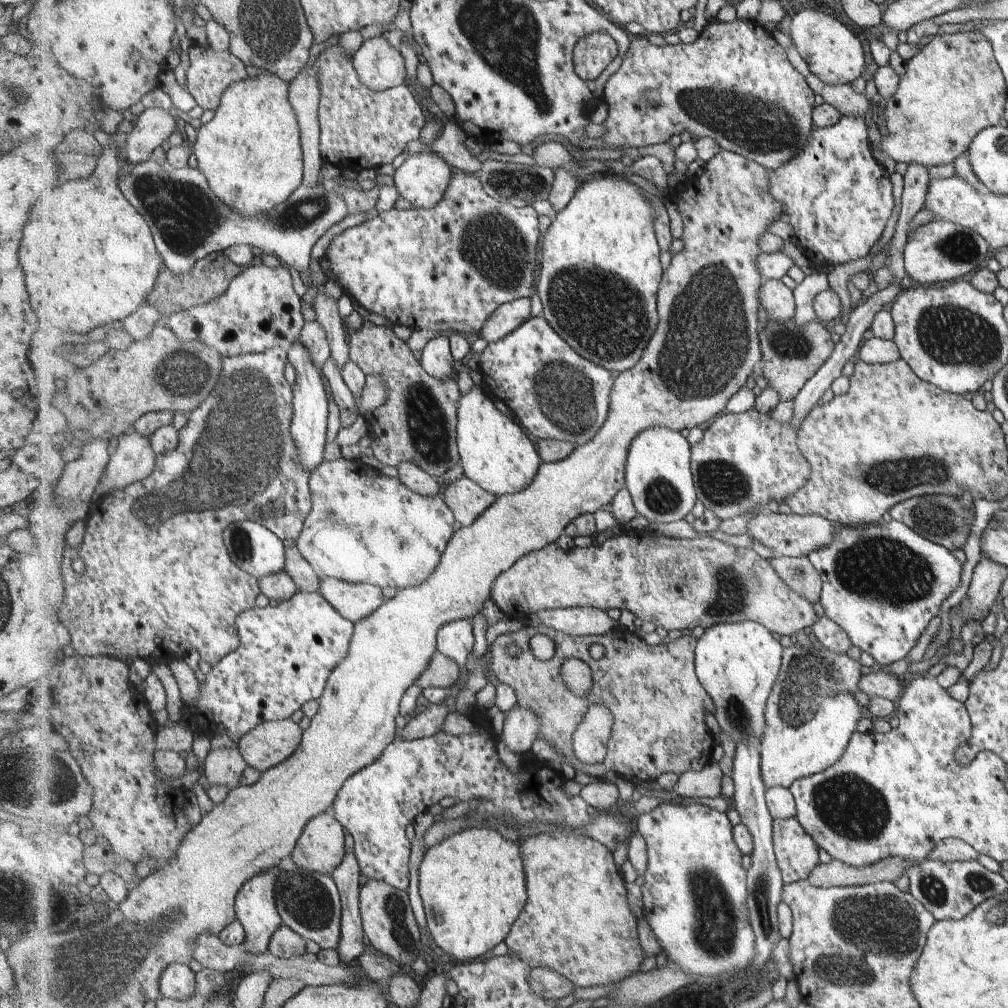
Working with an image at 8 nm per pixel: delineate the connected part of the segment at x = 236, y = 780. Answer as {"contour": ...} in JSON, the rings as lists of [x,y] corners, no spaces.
{"contour":[[[217,748],[208,752],[204,761],[205,777],[210,786],[241,787],[243,772],[248,768],[239,748]]]}

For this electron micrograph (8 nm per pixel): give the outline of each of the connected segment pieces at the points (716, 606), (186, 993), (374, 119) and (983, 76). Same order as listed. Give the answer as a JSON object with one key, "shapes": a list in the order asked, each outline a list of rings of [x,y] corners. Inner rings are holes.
{"shapes":[[[[644,530],[608,538],[601,546],[563,550],[559,544],[531,552],[519,560],[510,570],[503,572],[493,586],[490,599],[509,618],[517,614],[526,617],[539,610],[556,610],[568,607],[596,607],[603,611],[627,610],[643,621],[661,626],[669,632],[688,630],[699,626],[704,630],[715,624],[755,621],[771,632],[788,635],[809,630],[819,618],[813,602],[803,598],[779,576],[770,560],[761,558],[751,548],[737,548],[701,536],[693,540],[659,536]]],[[[181,962],[169,964],[161,978],[159,978],[159,990],[163,998],[187,1001],[192,999],[197,990],[197,980],[195,972]]],[[[338,44],[323,50],[319,54],[317,68],[320,70],[321,81],[320,107],[318,110],[318,117],[320,120],[321,154],[323,155],[325,162],[331,163],[340,170],[351,169],[361,171],[369,168],[375,170],[381,166],[381,164],[389,164],[390,162],[393,162],[393,160],[395,160],[401,152],[405,152],[405,149],[408,148],[407,144],[409,144],[409,142],[413,142],[413,140],[420,140],[422,130],[427,124],[427,118],[425,118],[426,109],[421,108],[422,104],[419,102],[419,98],[413,92],[413,88],[407,83],[403,83],[402,85],[384,91],[371,90],[366,84],[363,84],[362,80],[359,78],[358,72],[356,71],[355,65],[352,61],[352,56],[353,55],[347,55],[343,48],[340,48]]],[[[938,31],[930,39],[903,64],[905,73],[900,76],[897,90],[882,101],[887,136],[881,137],[879,142],[883,156],[907,165],[921,164],[925,168],[953,162],[967,150],[978,132],[987,126],[997,125],[1003,118],[1003,106],[1007,98],[1002,69],[994,59],[993,49],[982,32]]]]}

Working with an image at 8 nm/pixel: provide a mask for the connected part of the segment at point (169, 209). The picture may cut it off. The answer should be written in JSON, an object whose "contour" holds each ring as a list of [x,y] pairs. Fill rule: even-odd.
{"contour":[[[152,159],[124,166],[118,175],[118,185],[131,204],[146,217],[164,264],[178,275],[189,274],[198,260],[211,253],[223,253],[233,245],[249,245],[258,253],[275,255],[282,264],[297,270],[309,287],[312,284],[311,250],[333,224],[348,214],[348,204],[342,195],[325,191],[319,182],[314,187],[302,184],[269,212],[248,217],[231,209],[213,192],[199,166],[178,169],[168,162],[157,164]]]}

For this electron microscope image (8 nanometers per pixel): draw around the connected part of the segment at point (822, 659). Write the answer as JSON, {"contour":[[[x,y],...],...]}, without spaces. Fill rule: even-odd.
{"contour":[[[794,644],[790,648],[786,648],[784,650],[782,671],[779,673],[777,683],[775,683],[773,692],[771,693],[766,708],[767,730],[765,730],[765,734],[761,739],[762,775],[764,780],[766,781],[766,786],[768,789],[770,789],[771,787],[790,788],[791,786],[793,786],[793,783],[796,780],[821,773],[824,770],[827,770],[828,768],[831,768],[835,766],[835,764],[837,764],[837,761],[843,756],[843,753],[846,751],[851,737],[855,734],[855,732],[857,732],[857,722],[859,722],[860,718],[864,718],[865,716],[867,716],[865,708],[857,704],[857,700],[855,700],[855,696],[853,696],[853,693],[861,690],[861,679],[867,671],[868,670],[866,669],[866,667],[862,666],[859,660],[851,658],[848,653],[837,654],[837,652],[833,652],[833,650],[828,650],[825,648],[825,650],[821,650],[821,654],[817,656],[817,654],[813,654],[813,652],[811,652],[811,648],[807,647],[806,644]]]}

